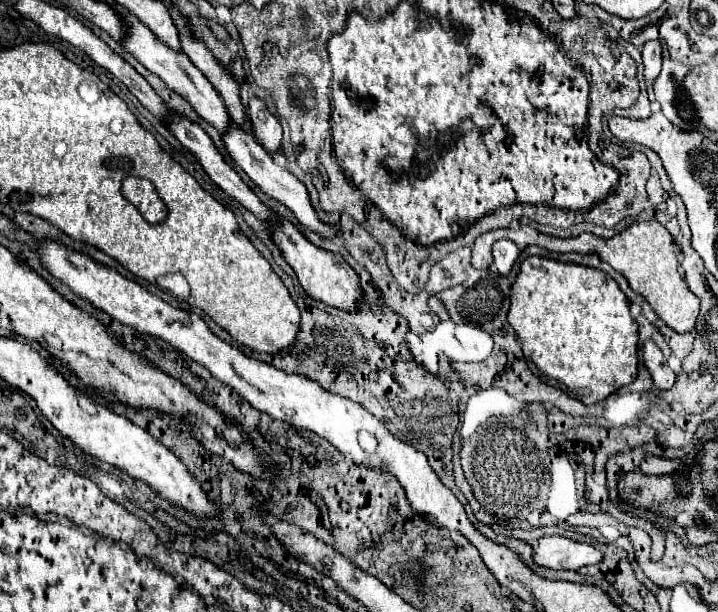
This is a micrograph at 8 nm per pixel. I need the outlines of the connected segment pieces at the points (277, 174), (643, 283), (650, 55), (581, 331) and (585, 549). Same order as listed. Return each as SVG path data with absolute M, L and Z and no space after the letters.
M229 122L229 128L221 134L221 140L223 140L223 146L225 146L225 150L229 152L229 156L235 160L235 164L237 164L263 192L267 192L271 198L279 200L279 202L285 204L289 210L293 210L293 214L297 216L297 220L299 220L307 230L313 230L313 232L317 232L319 236L329 238L329 240L335 238L337 226L327 226L327 224L319 222L319 218L317 218L317 214L315 214L315 210L313 210L313 206L311 206L311 202L309 202L307 188L305 188L287 168L277 166L275 160L273 160L273 156L267 154L267 152L263 150L263 146L259 146L259 144L255 142L255 138L253 138L249 132L245 132L245 130L241 130L239 126L235 126L233 122Z
M657 220L651 222L637 222L625 228L623 232L615 234L613 238L605 240L593 234L579 234L575 238L555 238L555 236L545 236L537 232L533 226L519 224L517 228L503 228L503 230L491 230L481 234L475 244L473 244L473 256L471 256L471 266L473 268L487 268L491 264L491 246L495 240L507 238L517 244L519 250L523 250L529 244L535 244L539 248L551 250L551 252L579 252L579 254L597 254L603 262L611 264L617 272L625 276L629 282L631 290L639 296L643 296L649 306L655 310L655 314L675 332L687 334L695 328L695 318L699 314L699 298L689 290L687 282L683 276L679 276L677 266L679 266L679 248L671 234L667 232L665 226L661 226Z
M645 42L643 46L643 66L645 66L645 80L655 82L655 78L661 72L661 44L655 42Z
M531 256L521 262L521 270L509 294L509 324L521 340L525 360L537 368L547 384L563 388L569 396L595 404L609 394L631 384L637 376L637 322L631 318L629 300L619 290L617 282L589 266L567 264L541 256Z
M543 536L537 544L531 546L533 562L551 570L577 570L581 566L589 566L599 562L601 550L591 544L579 544L575 540L563 536Z

